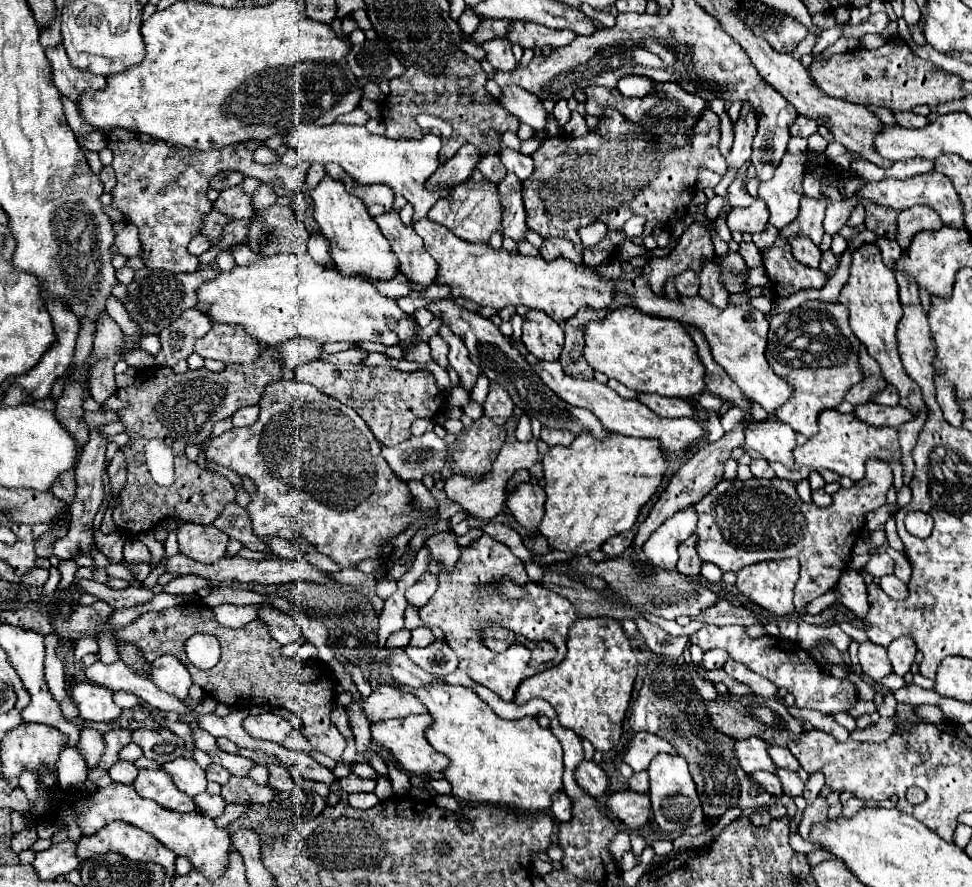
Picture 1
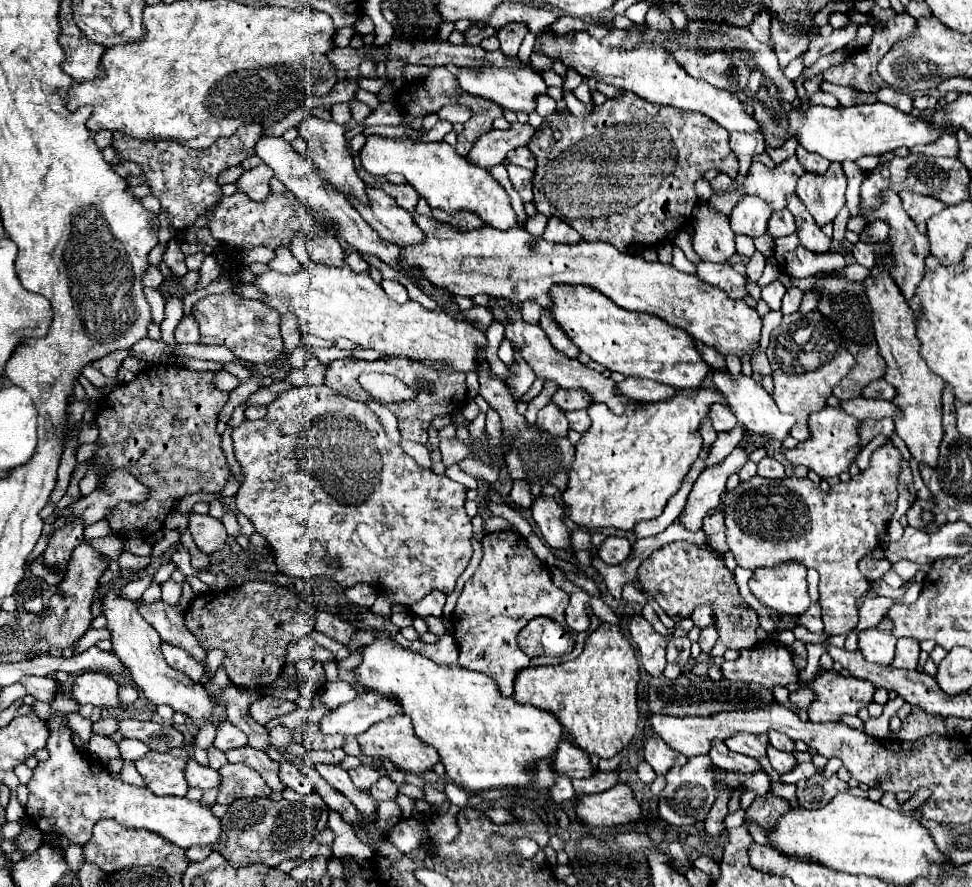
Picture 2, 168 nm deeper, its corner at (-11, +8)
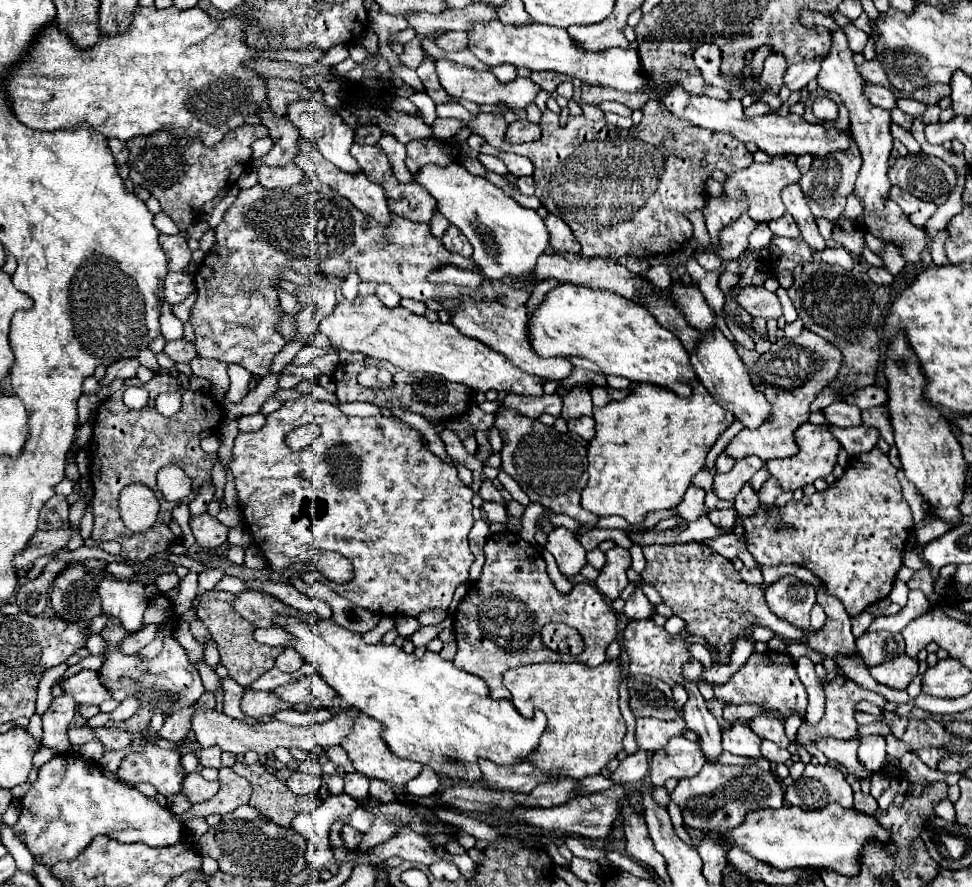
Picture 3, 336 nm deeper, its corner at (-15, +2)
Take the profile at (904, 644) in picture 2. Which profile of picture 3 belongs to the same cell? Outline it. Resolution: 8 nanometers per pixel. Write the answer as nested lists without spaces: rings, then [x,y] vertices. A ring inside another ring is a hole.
[[[902,654],[896,660],[888,660],[884,664],[872,666],[870,676],[884,686],[896,688],[896,690],[906,690],[912,678],[918,674],[918,660]]]

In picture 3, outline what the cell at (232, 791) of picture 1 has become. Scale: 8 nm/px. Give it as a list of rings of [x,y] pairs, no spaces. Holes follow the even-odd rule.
[[[220,768],[220,790],[216,792],[216,796],[208,802],[190,806],[178,818],[182,824],[188,824],[192,818],[200,818],[200,816],[204,816],[204,818],[210,814],[224,816],[224,814],[236,810],[238,806],[248,804],[250,794],[252,794],[252,788],[242,776],[238,776],[230,768]]]

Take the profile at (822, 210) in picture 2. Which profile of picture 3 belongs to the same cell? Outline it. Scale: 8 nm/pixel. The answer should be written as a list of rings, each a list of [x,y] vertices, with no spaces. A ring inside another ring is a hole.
[[[850,142],[848,150],[838,150],[838,152],[830,152],[826,156],[814,158],[808,174],[804,174],[798,184],[816,218],[826,218],[832,222],[832,220],[836,220],[836,216],[840,216],[844,212],[846,196],[854,190],[854,182],[856,182],[860,164],[862,164],[862,158],[860,158],[860,150],[856,146],[856,142]]]

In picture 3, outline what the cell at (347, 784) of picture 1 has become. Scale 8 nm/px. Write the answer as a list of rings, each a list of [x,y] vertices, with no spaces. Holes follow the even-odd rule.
[[[346,772],[344,774],[344,792],[352,796],[354,800],[368,800],[368,778],[360,776],[358,772]]]

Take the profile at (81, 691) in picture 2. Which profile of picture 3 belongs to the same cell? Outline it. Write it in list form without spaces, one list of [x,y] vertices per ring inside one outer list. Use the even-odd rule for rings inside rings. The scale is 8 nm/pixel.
[[[82,670],[66,680],[60,680],[64,694],[72,696],[76,704],[102,704],[110,698],[110,692],[100,684],[98,672]]]

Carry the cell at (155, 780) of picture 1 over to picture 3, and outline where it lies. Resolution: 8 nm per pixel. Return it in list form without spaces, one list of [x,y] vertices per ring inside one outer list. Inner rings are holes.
[[[146,742],[138,752],[126,752],[116,776],[126,786],[150,782],[158,794],[170,796],[182,790],[182,780],[186,774],[180,766],[178,750],[162,750],[156,744]]]

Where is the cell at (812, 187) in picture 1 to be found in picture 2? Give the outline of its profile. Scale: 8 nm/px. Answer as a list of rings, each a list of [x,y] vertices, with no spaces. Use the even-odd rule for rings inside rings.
[[[798,145],[795,154],[798,154],[802,166],[804,166],[808,172],[812,172],[812,174],[824,174],[824,172],[828,170],[828,166],[830,166],[830,162],[828,162],[826,158],[822,158],[822,156],[816,154],[816,152],[808,152],[808,150],[805,150],[801,145]]]

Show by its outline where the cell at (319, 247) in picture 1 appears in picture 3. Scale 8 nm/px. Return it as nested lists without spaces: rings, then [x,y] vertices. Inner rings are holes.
[[[348,276],[346,282],[342,284],[342,296],[346,300],[356,300],[358,298],[358,284],[360,284],[360,278],[358,276]]]

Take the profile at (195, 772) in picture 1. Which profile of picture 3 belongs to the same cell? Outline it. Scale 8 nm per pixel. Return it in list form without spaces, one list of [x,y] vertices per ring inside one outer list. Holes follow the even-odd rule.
[[[192,772],[184,778],[182,782],[182,792],[186,798],[196,804],[196,802],[206,802],[218,792],[218,782],[208,782],[200,776],[200,772]]]

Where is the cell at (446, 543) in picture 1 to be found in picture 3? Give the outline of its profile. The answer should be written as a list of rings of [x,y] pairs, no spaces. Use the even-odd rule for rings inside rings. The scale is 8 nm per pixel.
[[[302,396],[300,400],[296,402],[286,402],[282,404],[280,410],[272,412],[270,416],[266,416],[266,424],[258,430],[258,432],[252,432],[252,434],[238,434],[236,440],[234,440],[234,448],[232,448],[232,462],[230,462],[230,470],[234,474],[234,480],[236,480],[236,490],[238,490],[238,502],[240,502],[240,510],[242,510],[242,516],[244,516],[244,522],[246,522],[246,528],[248,532],[252,534],[254,542],[258,544],[258,548],[264,552],[270,568],[274,572],[278,572],[280,576],[286,576],[288,572],[288,566],[294,564],[294,562],[302,562],[302,564],[308,564],[314,560],[314,556],[320,552],[320,550],[334,550],[334,552],[340,552],[344,558],[348,558],[354,566],[354,576],[350,582],[346,584],[336,584],[332,580],[328,580],[322,572],[314,572],[314,574],[308,574],[308,580],[304,580],[306,584],[314,584],[314,582],[320,582],[320,584],[326,584],[330,586],[334,592],[338,592],[340,596],[348,598],[350,602],[354,602],[356,606],[360,608],[366,608],[366,610],[372,610],[372,612],[382,612],[384,616],[400,616],[400,614],[406,614],[406,616],[418,616],[420,612],[424,610],[432,610],[432,608],[442,608],[442,610],[448,610],[450,602],[452,602],[452,596],[454,596],[454,590],[458,588],[458,584],[462,584],[466,578],[468,578],[468,570],[470,570],[470,564],[474,562],[474,554],[470,552],[468,548],[468,532],[474,524],[474,518],[472,518],[472,498],[474,498],[474,492],[470,490],[468,484],[464,484],[460,478],[458,478],[458,470],[452,466],[452,464],[446,464],[440,456],[432,454],[426,446],[426,440],[420,436],[420,432],[416,428],[412,428],[410,424],[402,422],[400,418],[394,418],[394,416],[384,416],[384,414],[376,414],[376,416],[370,416],[370,418],[360,418],[360,416],[346,416],[340,412],[340,408],[336,408],[334,404],[330,402],[320,402],[312,396]],[[310,422],[316,422],[322,430],[322,452],[314,450],[312,446],[308,448],[302,448],[300,452],[294,452],[286,446],[284,438],[290,430],[302,426],[302,424],[310,424]]]

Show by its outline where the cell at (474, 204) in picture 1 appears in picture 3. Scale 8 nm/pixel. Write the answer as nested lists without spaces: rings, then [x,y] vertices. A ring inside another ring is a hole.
[[[456,226],[448,228],[448,232],[442,236],[442,244],[444,248],[448,248],[448,252],[456,252],[464,258],[472,256],[472,246],[468,244],[468,240],[462,236],[462,232]]]

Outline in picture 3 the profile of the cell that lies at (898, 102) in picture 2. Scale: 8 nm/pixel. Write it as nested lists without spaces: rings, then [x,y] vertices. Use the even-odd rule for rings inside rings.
[[[864,82],[862,90],[864,90],[864,96],[866,96],[874,106],[880,106],[880,108],[886,108],[886,110],[896,108],[896,96],[894,96],[888,88],[884,88],[884,86],[880,86],[880,84]]]

